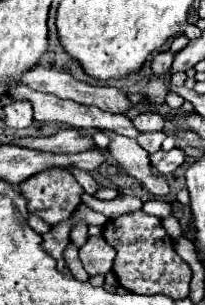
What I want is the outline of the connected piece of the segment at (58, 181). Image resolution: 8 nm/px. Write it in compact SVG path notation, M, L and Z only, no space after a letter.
M47 169L19 185L27 197L27 209L39 215L47 225L59 225L69 219L81 203L83 187L67 169Z

